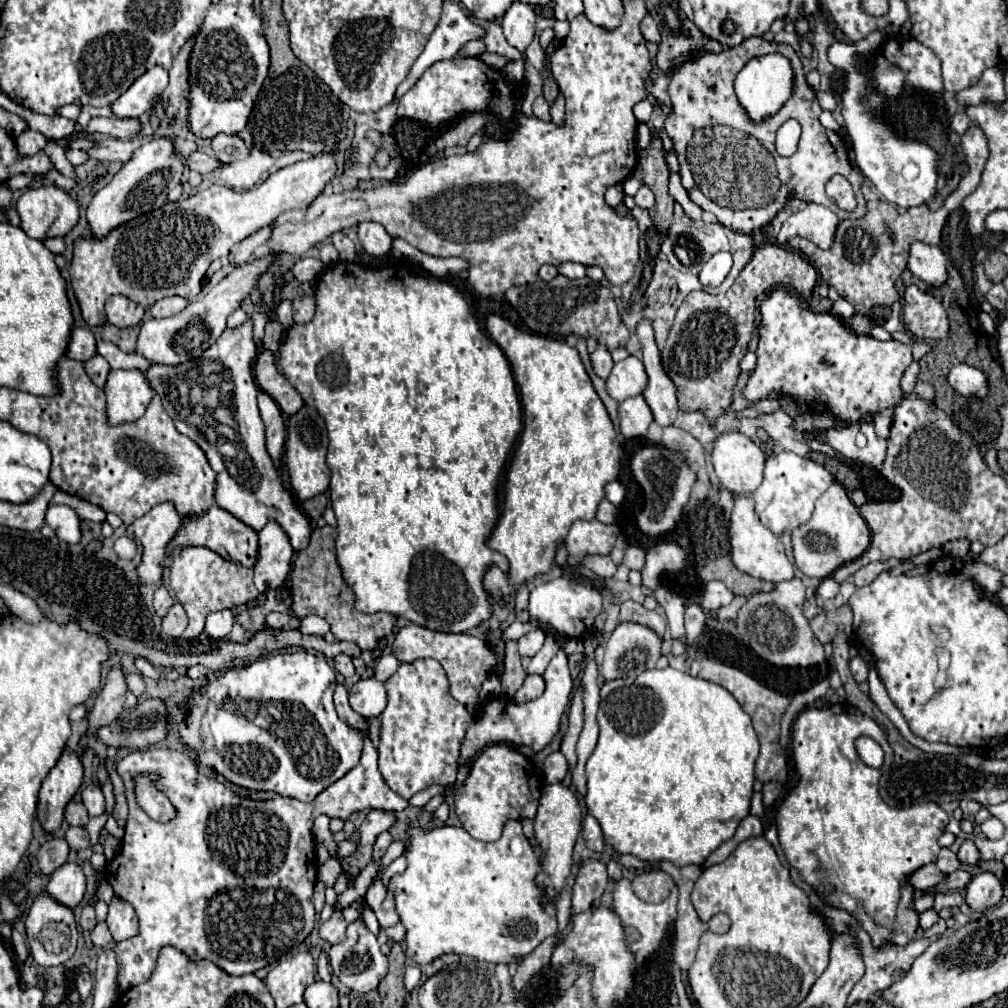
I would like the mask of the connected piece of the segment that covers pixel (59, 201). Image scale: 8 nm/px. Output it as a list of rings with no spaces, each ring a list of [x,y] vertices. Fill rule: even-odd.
[[[58,187],[28,189],[16,203],[22,229],[32,239],[66,235],[78,223],[76,201]]]

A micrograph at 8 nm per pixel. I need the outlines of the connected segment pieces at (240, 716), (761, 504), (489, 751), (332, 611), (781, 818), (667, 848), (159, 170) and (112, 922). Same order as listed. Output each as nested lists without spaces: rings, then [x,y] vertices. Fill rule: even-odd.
[[[308,651],[278,653],[258,659],[248,667],[226,671],[218,681],[206,685],[206,695],[194,693],[190,713],[180,725],[184,745],[196,749],[200,763],[212,765],[228,781],[258,791],[276,791],[298,801],[312,801],[318,793],[344,777],[360,761],[364,735],[338,717],[332,695],[334,671],[324,659]]]
[[[792,451],[776,453],[766,461],[762,485],[752,493],[762,525],[766,525],[774,535],[782,535],[806,523],[814,511],[814,501],[828,489],[828,485],[832,485],[832,481],[832,475],[812,459],[800,457]]]
[[[492,743],[478,753],[466,781],[460,787],[454,787],[452,795],[454,811],[462,827],[474,839],[492,843],[500,837],[504,823],[536,817],[540,799],[540,777],[530,759],[520,751],[510,747],[508,743]]]
[[[326,525],[322,529],[314,529],[308,549],[298,553],[294,561],[294,571],[292,571],[292,611],[298,617],[308,617],[308,615],[324,617],[330,623],[332,635],[338,641],[354,641],[362,651],[370,651],[376,647],[380,639],[392,633],[396,615],[392,613],[366,615],[356,611],[354,607],[356,595],[350,589],[350,585],[344,581],[336,561],[334,537],[336,537],[336,527]]]
[[[838,703],[824,709],[808,707],[800,711],[791,729],[791,750],[796,763],[796,773],[800,779],[798,785],[782,801],[776,815],[780,845],[790,865],[800,871],[804,881],[814,885],[822,899],[826,899],[834,907],[842,907],[848,913],[852,913],[858,919],[858,923],[870,933],[876,947],[880,947],[886,941],[896,945],[910,943],[914,931],[918,929],[918,913],[912,911],[914,889],[910,885],[908,909],[900,909],[898,913],[898,903],[902,901],[906,877],[922,865],[936,861],[936,855],[940,851],[938,837],[944,833],[948,823],[946,811],[932,801],[897,808],[890,807],[880,799],[880,771],[890,767],[894,755],[884,731],[876,725],[876,721],[866,717],[860,709],[852,707],[850,703]],[[862,735],[874,739],[884,749],[884,765],[880,769],[872,769],[860,761],[860,755],[856,751],[856,739]]]
[[[672,667],[666,669],[648,669],[640,673],[632,683],[630,679],[614,679],[606,681],[600,687],[600,711],[598,711],[598,723],[600,723],[600,737],[596,743],[594,753],[586,761],[586,777],[588,777],[588,789],[586,789],[586,807],[592,817],[598,819],[604,841],[616,851],[616,853],[630,853],[644,861],[672,861],[674,865],[702,865],[704,859],[716,851],[724,841],[728,841],[734,833],[738,823],[750,813],[750,797],[752,797],[752,785],[754,785],[754,761],[758,757],[758,737],[754,733],[750,717],[742,711],[740,703],[720,685],[692,677],[688,673],[676,671]]]
[[[156,139],[134,151],[134,157],[116,173],[116,177],[100,189],[88,205],[88,227],[94,239],[104,239],[122,223],[156,211],[166,203],[168,191],[178,185],[182,175],[182,161],[174,155],[174,145],[166,139]]]
[[[114,897],[110,901],[110,911],[108,911],[108,917],[106,917],[106,923],[108,923],[108,929],[114,937],[114,941],[124,941],[124,939],[130,939],[134,935],[138,935],[138,917],[136,917],[136,911],[132,909],[130,903]]]

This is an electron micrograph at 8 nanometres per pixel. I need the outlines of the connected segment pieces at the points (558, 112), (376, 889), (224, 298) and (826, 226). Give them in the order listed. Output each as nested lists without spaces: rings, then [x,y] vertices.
[[[562,93],[554,101],[554,105],[550,107],[550,115],[552,115],[552,121],[554,123],[558,123],[558,125],[562,123],[562,119],[564,119],[564,95]]]
[[[376,880],[368,888],[364,899],[367,906],[369,906],[372,910],[376,910],[382,906],[386,895],[387,890],[383,882],[381,880]]]
[[[268,257],[256,259],[244,267],[236,267],[228,277],[224,277],[208,295],[198,301],[188,303],[184,311],[168,319],[150,319],[142,323],[138,335],[136,353],[146,357],[150,363],[178,365],[190,359],[198,359],[226,329],[226,317],[240,305],[240,301],[254,291],[256,279],[268,269]]]
[[[804,203],[800,211],[792,213],[784,221],[776,241],[784,245],[790,237],[798,235],[816,243],[822,249],[828,249],[832,245],[836,225],[838,225],[838,217],[828,207],[816,203]]]

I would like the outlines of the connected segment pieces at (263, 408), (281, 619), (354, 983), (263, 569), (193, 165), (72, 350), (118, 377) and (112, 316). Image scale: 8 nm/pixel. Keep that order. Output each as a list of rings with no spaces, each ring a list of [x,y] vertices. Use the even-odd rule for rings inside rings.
[[[258,389],[258,409],[262,415],[262,421],[266,425],[266,449],[270,459],[274,461],[274,467],[280,467],[280,455],[284,451],[284,439],[286,439],[286,429],[284,429],[284,419],[280,413],[280,407],[276,401]]]
[[[270,613],[266,617],[266,623],[272,627],[272,629],[298,629],[300,623],[296,617],[290,617],[286,613]]]
[[[356,919],[354,923],[348,925],[346,931],[346,939],[338,945],[332,945],[330,949],[330,963],[332,963],[332,973],[352,991],[358,993],[368,993],[374,991],[380,981],[384,979],[384,975],[388,973],[388,959],[386,955],[380,951],[378,939],[368,931],[364,919]]]
[[[268,521],[260,531],[260,553],[254,567],[254,583],[258,591],[266,593],[280,587],[290,571],[290,559],[292,549],[288,537],[276,521]],[[282,551],[286,551],[286,559],[282,557]]]
[[[200,151],[190,153],[190,157],[188,157],[188,167],[190,167],[192,171],[202,173],[202,175],[214,171],[218,165],[220,165],[220,161],[216,161],[214,157],[208,157],[206,153],[200,153]]]
[[[74,327],[70,333],[66,357],[88,361],[92,355],[96,355],[96,339],[94,339],[92,331],[82,329],[82,327]]]
[[[110,371],[104,385],[106,419],[110,425],[134,423],[140,419],[154,397],[154,391],[144,379],[142,371]]]
[[[112,295],[106,301],[106,311],[108,311],[108,323],[112,323],[120,329],[138,325],[146,313],[144,307],[140,307],[138,303],[130,301],[124,295]]]

